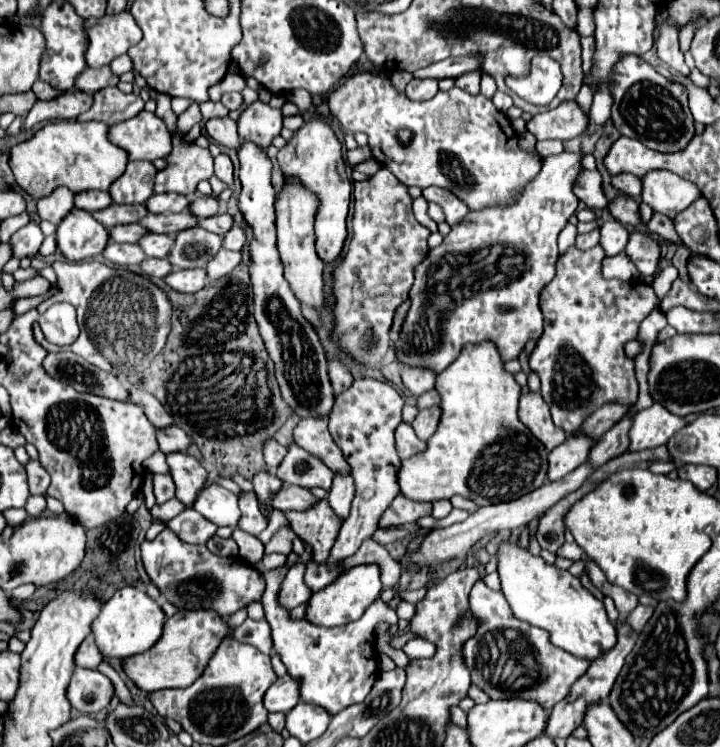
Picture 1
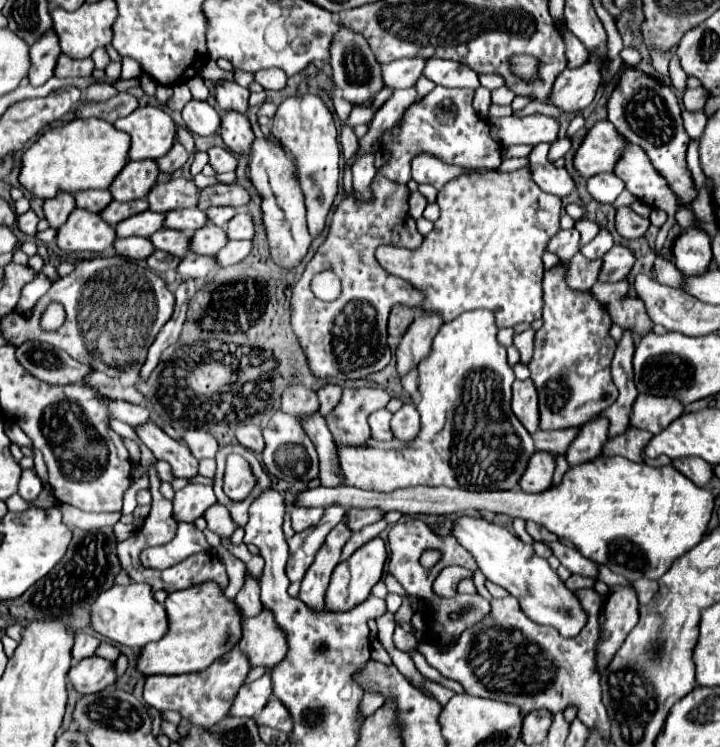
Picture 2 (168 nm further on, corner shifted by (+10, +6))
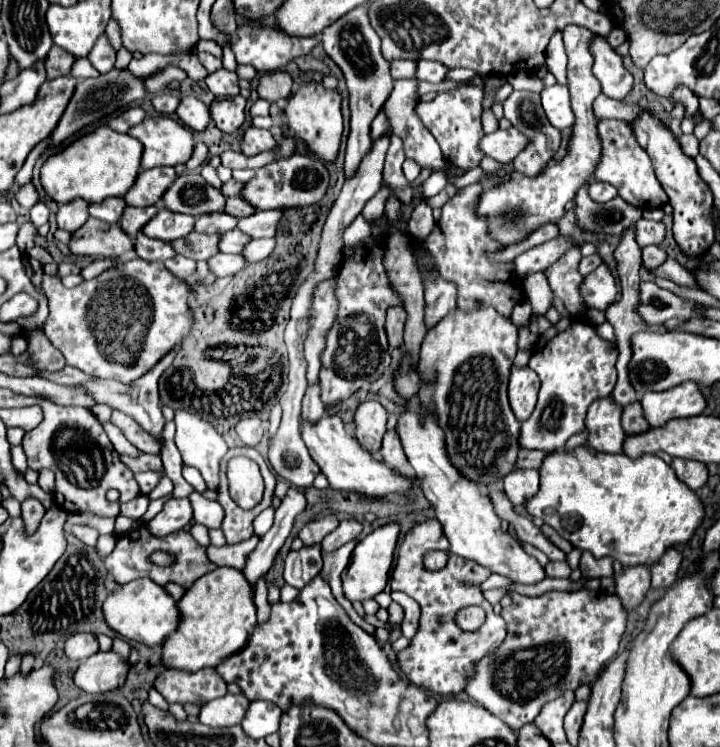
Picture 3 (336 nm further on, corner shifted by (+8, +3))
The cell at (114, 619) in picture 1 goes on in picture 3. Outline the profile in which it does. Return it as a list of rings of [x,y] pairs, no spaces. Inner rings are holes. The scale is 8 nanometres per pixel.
[[[136,579],[126,585],[122,585],[118,591],[110,593],[104,601],[104,617],[106,623],[124,635],[130,641],[144,643],[144,645],[162,645],[170,633],[174,633],[182,621],[176,599],[168,595],[168,591],[160,585],[156,585],[152,579]]]

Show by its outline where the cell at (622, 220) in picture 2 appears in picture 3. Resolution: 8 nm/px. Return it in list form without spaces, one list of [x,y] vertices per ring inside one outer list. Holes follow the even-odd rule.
[[[640,219],[636,223],[636,239],[638,239],[638,245],[640,247],[646,247],[646,245],[660,245],[666,237],[666,227],[662,221],[646,221],[646,219]]]

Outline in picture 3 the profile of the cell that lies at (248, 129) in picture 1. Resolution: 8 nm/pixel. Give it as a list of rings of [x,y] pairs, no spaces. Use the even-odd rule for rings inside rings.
[[[218,69],[206,77],[206,87],[216,95],[216,97],[234,97],[240,93],[238,87],[238,77],[234,71],[228,69]]]

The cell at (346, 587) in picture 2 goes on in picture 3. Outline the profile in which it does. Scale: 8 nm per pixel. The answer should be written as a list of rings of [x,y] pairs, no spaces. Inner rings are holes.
[[[390,521],[378,529],[374,529],[368,537],[364,537],[352,551],[352,559],[350,565],[346,567],[346,571],[342,573],[342,585],[344,585],[344,595],[354,601],[362,601],[362,599],[372,599],[374,595],[378,595],[380,591],[384,591],[386,583],[388,583],[388,571],[392,567],[392,559],[394,559],[394,549],[398,543],[398,535],[400,535],[400,523]]]

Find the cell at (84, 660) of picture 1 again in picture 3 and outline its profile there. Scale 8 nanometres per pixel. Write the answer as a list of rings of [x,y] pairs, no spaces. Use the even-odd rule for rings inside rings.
[[[74,633],[64,643],[64,653],[72,661],[86,661],[98,651],[98,639],[94,633]]]

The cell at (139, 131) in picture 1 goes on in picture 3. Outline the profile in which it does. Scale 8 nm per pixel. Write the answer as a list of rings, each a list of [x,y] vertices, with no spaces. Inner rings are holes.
[[[166,115],[146,117],[144,123],[132,127],[128,135],[140,139],[144,145],[142,169],[164,165],[176,167],[180,163],[186,163],[194,151],[192,131]]]

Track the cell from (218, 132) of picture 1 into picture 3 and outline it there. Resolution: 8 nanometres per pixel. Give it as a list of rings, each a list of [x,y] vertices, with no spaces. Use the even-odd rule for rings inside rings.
[[[188,95],[180,99],[176,115],[192,131],[204,131],[210,121],[210,109],[196,95]]]

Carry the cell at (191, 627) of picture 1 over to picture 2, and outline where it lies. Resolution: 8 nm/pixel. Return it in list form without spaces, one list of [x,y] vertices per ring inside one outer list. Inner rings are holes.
[[[198,584],[168,594],[164,608],[168,612],[168,632],[152,644],[146,644],[138,656],[136,670],[144,676],[152,674],[186,674],[208,668],[218,656],[228,652],[240,640],[240,614],[224,596],[218,584]]]

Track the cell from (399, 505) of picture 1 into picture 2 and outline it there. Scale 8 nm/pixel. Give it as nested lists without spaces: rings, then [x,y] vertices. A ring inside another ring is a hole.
[[[352,508],[352,512],[348,512],[348,522],[350,522],[348,526],[356,532],[356,530],[368,526],[368,524],[382,520],[384,514],[386,512],[380,510],[380,508]]]

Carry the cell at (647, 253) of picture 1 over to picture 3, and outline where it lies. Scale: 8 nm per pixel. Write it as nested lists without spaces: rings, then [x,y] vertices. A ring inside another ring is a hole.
[[[600,265],[596,271],[584,277],[580,285],[580,295],[588,309],[606,309],[618,293],[618,285],[614,275],[606,265]]]

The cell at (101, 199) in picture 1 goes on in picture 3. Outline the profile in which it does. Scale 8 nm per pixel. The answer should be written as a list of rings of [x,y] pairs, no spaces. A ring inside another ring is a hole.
[[[106,199],[106,203],[92,203],[90,215],[106,223],[118,223],[124,207],[126,207],[124,199]]]

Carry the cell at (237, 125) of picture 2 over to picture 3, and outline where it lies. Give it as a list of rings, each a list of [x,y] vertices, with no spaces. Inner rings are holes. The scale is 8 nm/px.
[[[242,95],[228,99],[214,99],[210,103],[210,115],[220,131],[236,133],[244,123],[244,107],[246,107],[246,99]]]

